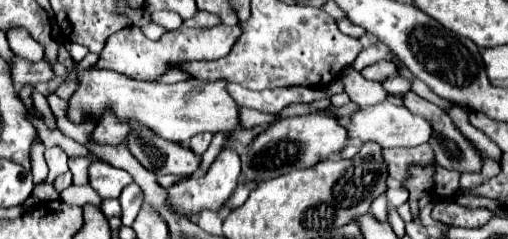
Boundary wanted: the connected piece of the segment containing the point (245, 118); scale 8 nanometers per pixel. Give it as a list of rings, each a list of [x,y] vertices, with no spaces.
[[[245,107],[241,108],[239,118],[241,126],[246,129],[258,125],[267,128],[267,125],[271,125],[279,120],[278,115],[265,114]]]

